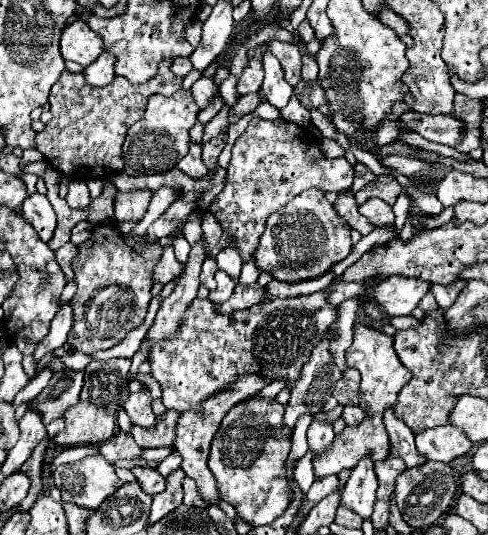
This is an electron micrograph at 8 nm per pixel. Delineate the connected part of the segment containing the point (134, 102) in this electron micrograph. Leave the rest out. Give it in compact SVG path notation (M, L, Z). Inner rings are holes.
M164 59L158 73L140 85L114 77L114 81L106 87L92 87L86 83L82 73L64 71L50 91L52 121L36 135L36 149L44 155L46 163L64 177L68 175L78 181L106 179L122 171L122 143L126 139L126 131L142 119L148 97L156 93L174 95L182 87L182 77L176 77L170 71L170 63L170 59Z

